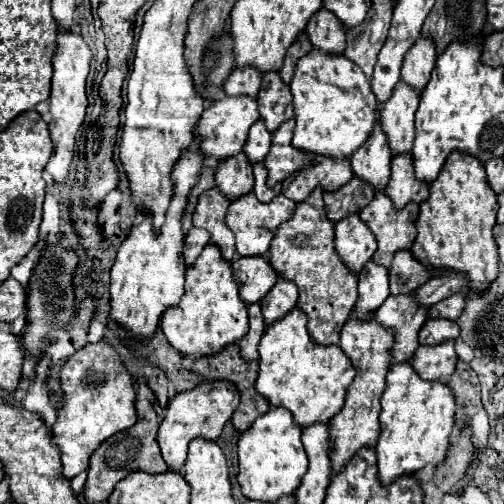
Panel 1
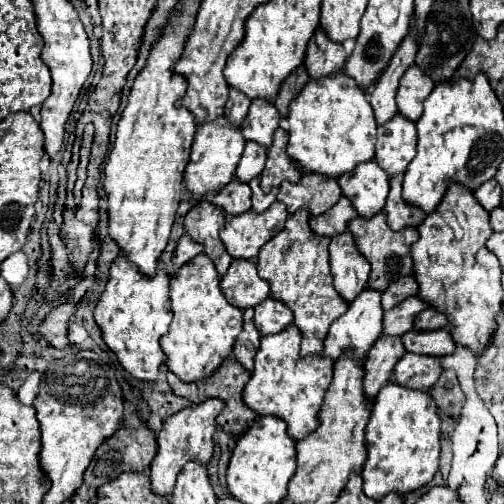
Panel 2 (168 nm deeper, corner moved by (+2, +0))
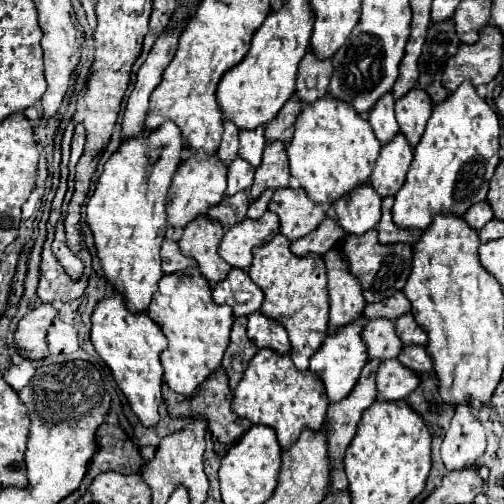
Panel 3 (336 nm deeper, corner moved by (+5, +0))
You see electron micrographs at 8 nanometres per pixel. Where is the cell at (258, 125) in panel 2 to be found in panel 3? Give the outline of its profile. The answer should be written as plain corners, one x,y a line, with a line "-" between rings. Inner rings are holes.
255,128
255,132
239,132
239,142
241,142
239,156
257,168
261,164
263,148
267,144
265,128

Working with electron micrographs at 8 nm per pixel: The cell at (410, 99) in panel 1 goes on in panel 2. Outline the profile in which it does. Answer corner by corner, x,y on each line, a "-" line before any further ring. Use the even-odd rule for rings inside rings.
396,114
394,120
378,128
378,144
374,160
392,178
404,174
406,166
416,156
416,124

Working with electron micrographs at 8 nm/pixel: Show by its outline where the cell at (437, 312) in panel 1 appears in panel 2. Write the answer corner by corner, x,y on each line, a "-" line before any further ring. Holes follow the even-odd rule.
426,308
426,312
420,312
416,318
414,318
414,330
416,332
426,332
426,330
438,330
438,328
444,328
448,322
446,322
446,316
432,310
432,308

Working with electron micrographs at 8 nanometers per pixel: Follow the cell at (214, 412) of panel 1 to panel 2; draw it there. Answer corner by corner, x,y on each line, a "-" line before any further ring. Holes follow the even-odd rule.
206,400
196,406
188,406
182,412
168,416
164,428
158,434
158,452
150,466
150,484
152,492
164,498
170,498
178,472
188,460
196,460
198,464
208,464
212,458
212,436
216,430
216,416
222,410
222,400

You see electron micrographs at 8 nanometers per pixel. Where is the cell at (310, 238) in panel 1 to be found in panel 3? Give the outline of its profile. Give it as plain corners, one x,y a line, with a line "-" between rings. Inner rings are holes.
277,234
271,242
255,248
253,264
249,268
251,280
265,292
261,312
279,320
291,340
291,360
297,370
307,370
307,360
319,350
329,328
329,302
327,302
327,276
321,256
295,256
287,236

